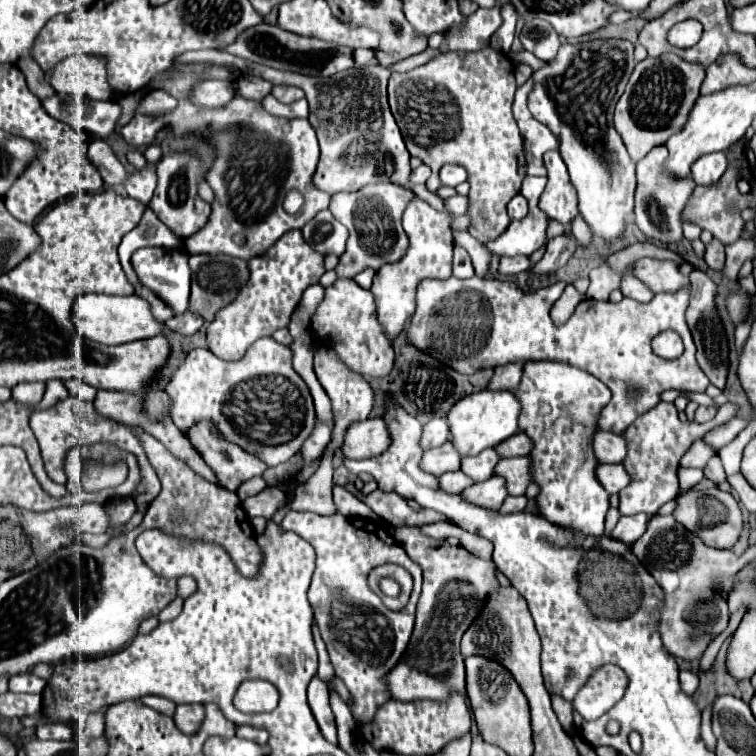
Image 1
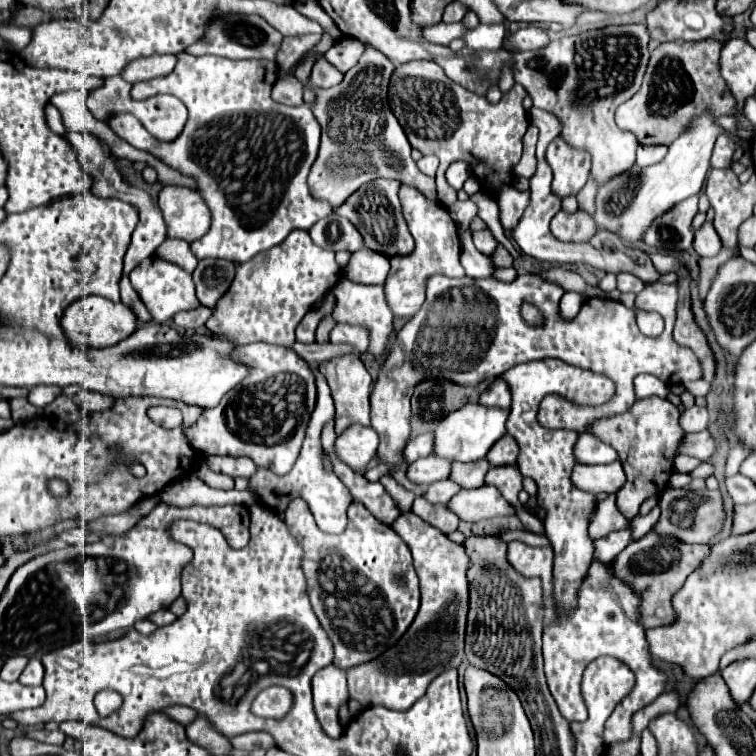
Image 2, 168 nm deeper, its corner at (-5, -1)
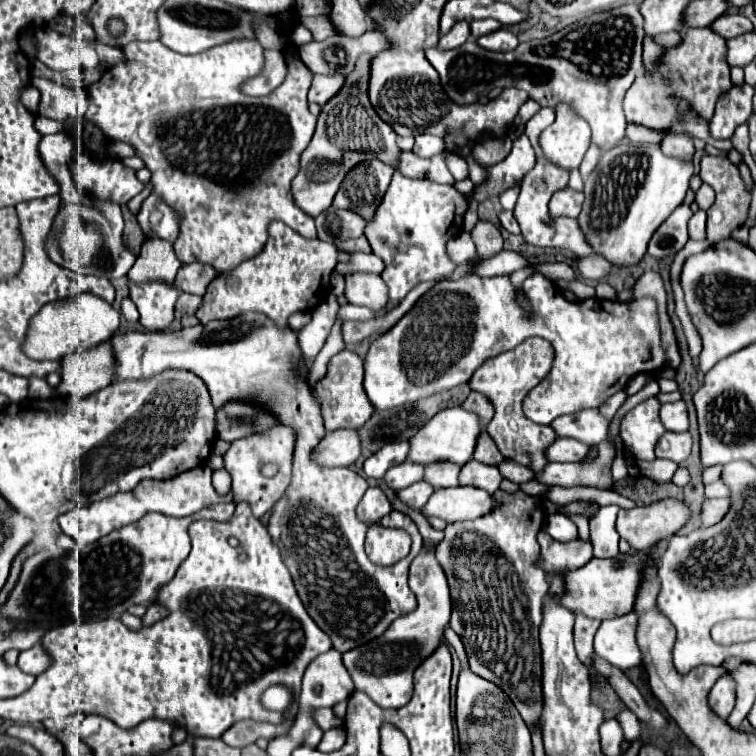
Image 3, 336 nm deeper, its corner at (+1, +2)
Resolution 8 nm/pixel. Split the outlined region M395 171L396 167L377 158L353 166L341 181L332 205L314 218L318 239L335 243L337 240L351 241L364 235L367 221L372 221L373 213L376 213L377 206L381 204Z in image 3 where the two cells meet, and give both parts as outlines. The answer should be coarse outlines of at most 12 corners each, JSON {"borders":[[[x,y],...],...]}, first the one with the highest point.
{"borders":[[[359,162],[332,205],[372,221],[396,167]],[[330,205],[314,218],[318,239],[360,238],[367,221]]]}

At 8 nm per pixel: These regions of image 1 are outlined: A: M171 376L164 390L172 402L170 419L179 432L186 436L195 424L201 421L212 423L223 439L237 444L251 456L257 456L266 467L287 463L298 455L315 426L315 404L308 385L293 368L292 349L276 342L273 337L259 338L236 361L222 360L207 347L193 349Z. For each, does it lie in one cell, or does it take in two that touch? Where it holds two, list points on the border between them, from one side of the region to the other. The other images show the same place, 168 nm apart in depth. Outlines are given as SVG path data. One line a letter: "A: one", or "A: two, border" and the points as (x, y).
A: one

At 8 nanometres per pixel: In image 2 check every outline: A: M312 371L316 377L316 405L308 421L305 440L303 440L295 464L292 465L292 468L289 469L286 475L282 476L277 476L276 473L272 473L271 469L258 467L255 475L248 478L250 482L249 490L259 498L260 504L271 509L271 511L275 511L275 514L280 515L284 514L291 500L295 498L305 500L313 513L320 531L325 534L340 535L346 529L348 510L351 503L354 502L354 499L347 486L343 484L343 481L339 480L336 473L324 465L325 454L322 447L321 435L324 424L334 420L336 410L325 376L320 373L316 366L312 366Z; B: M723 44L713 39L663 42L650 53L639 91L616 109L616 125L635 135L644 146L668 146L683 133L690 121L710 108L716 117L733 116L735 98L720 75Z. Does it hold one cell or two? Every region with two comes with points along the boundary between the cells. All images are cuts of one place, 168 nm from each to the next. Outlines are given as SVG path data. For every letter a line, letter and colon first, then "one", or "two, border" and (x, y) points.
A: one
B: one

